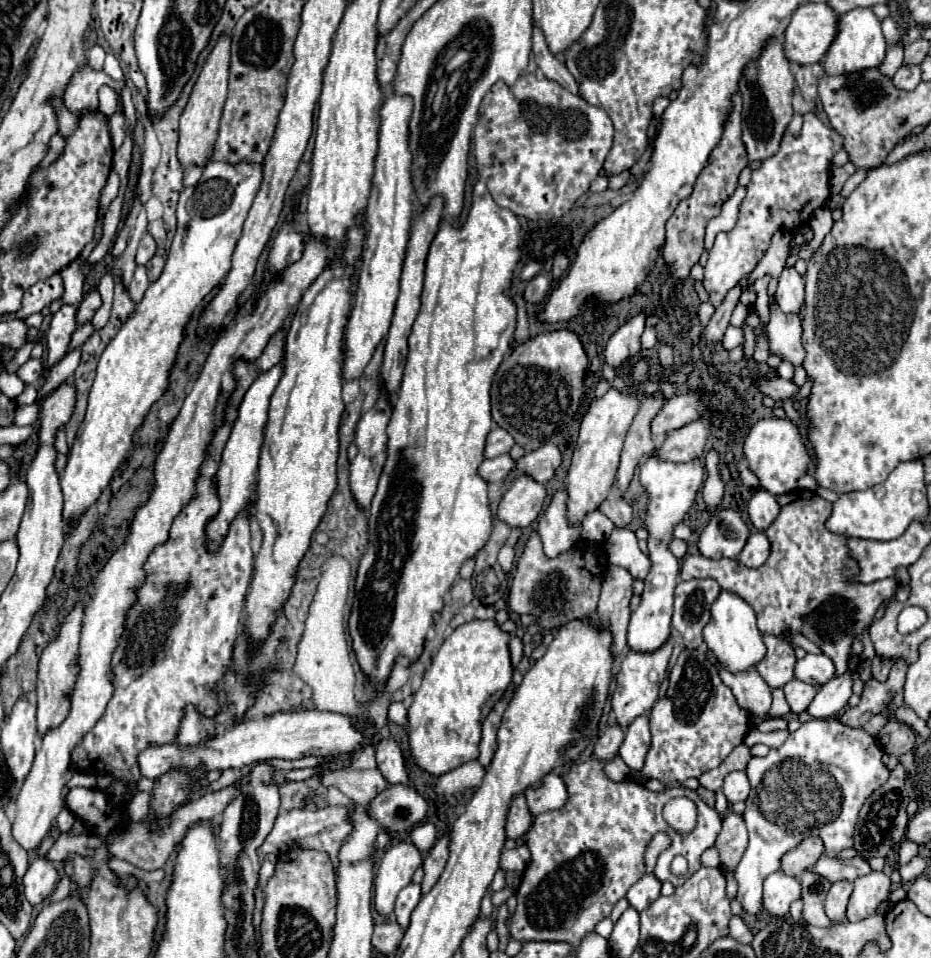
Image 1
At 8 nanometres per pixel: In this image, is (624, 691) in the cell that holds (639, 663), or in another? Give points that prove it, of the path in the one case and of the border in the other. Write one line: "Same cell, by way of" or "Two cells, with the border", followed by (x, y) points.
Same cell, by way of (638, 684)

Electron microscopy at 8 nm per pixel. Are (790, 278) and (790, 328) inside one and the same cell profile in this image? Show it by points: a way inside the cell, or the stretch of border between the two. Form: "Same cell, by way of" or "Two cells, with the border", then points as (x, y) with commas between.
Two cells, with the border (774, 297), (777, 301), (777, 304), (781, 307), (781, 310), (783, 310), (783, 312), (799, 313)

